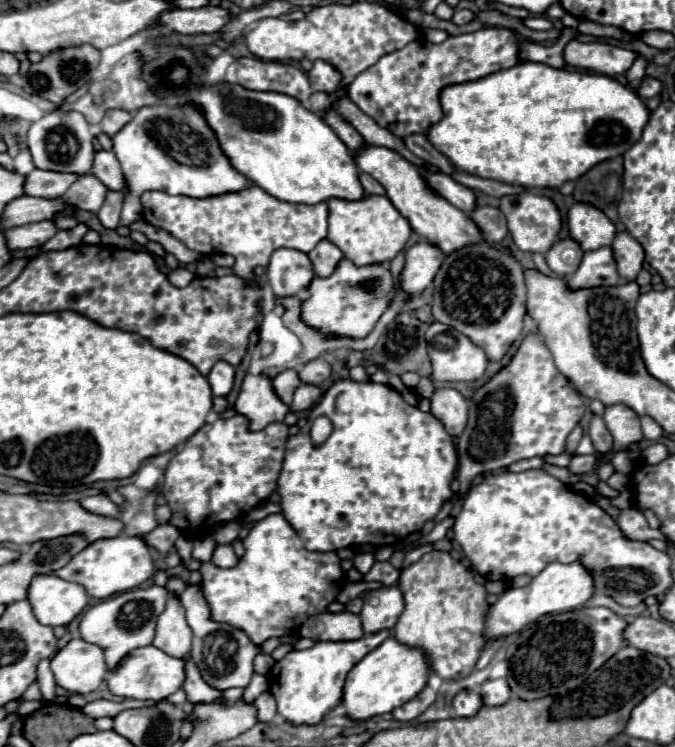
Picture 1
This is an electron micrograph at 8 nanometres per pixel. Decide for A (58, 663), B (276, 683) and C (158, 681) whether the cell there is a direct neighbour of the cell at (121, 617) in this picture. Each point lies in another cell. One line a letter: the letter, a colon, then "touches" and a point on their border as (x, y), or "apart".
A: touches (97, 646)
B: apart
C: touches (129, 653)

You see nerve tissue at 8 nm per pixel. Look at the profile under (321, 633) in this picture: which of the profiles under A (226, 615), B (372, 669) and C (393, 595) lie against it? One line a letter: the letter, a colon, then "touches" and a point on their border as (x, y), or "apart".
A: touches (308, 618)
B: apart
C: touches (361, 624)

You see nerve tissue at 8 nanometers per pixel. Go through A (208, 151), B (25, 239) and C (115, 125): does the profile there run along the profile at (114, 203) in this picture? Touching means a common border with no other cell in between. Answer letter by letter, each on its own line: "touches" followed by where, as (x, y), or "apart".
A: touches (122, 207)
B: apart
C: apart

